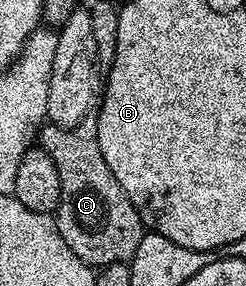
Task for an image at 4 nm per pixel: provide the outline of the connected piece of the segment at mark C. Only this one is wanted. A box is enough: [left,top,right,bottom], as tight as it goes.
[40,117,144,268]

